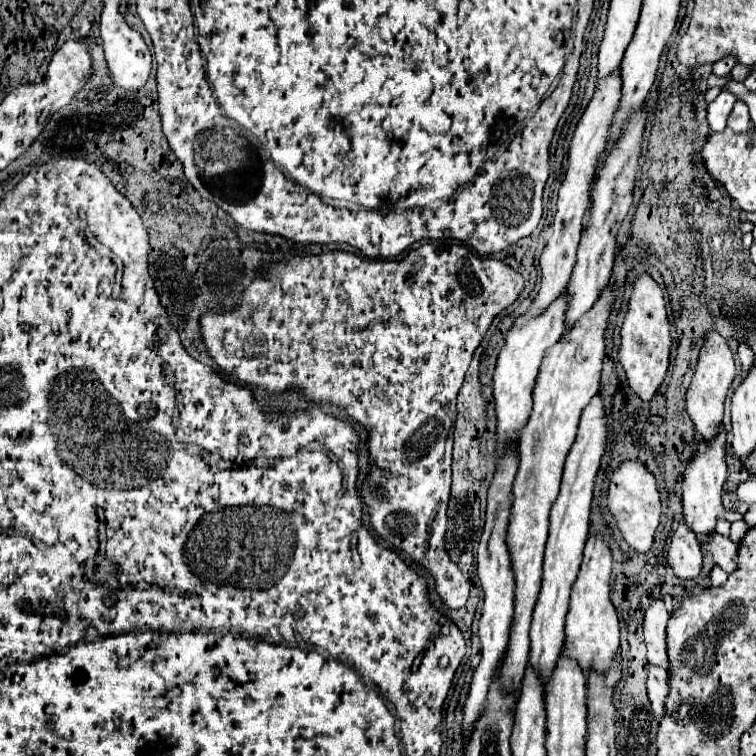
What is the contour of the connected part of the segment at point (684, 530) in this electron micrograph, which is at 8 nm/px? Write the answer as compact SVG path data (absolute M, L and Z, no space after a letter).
M681 517L677 529L671 535L671 545L669 545L667 561L673 567L675 575L679 579L687 581L687 579L693 579L693 577L699 575L701 559L703 559L701 543L697 541L693 529L687 527L685 517Z

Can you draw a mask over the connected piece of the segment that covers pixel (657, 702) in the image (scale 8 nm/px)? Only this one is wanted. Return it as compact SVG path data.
M649 665L649 677L647 677L647 691L649 691L649 701L653 707L653 713L657 717L663 715L663 707L665 707L665 697L669 691L669 683L667 683L667 671L655 665Z

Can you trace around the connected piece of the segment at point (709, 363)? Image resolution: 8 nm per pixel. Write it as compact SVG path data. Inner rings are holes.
M717 329L707 331L707 335L703 337L701 351L699 351L695 375L687 389L687 411L695 425L695 431L703 439L711 439L719 431L719 425L723 421L723 403L725 403L733 377L735 377L735 363L733 363L733 355L727 345L727 339L721 337L721 333Z

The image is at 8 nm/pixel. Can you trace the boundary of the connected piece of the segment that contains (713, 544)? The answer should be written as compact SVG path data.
M709 533L707 535L707 543L705 543L705 549L713 555L715 563L731 573L735 569L735 551L737 551L737 543L731 541L731 537L725 537L725 535L719 535L719 533Z

